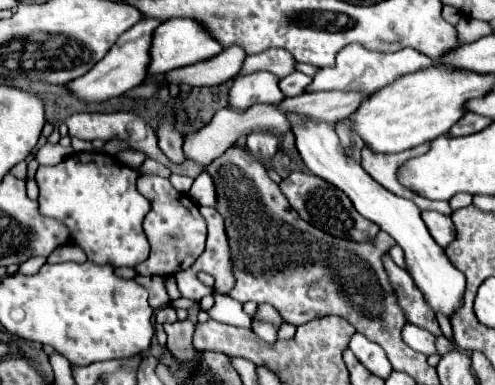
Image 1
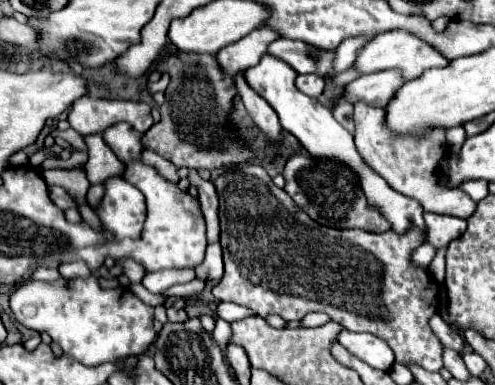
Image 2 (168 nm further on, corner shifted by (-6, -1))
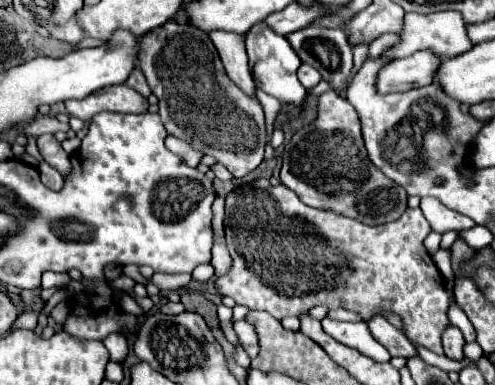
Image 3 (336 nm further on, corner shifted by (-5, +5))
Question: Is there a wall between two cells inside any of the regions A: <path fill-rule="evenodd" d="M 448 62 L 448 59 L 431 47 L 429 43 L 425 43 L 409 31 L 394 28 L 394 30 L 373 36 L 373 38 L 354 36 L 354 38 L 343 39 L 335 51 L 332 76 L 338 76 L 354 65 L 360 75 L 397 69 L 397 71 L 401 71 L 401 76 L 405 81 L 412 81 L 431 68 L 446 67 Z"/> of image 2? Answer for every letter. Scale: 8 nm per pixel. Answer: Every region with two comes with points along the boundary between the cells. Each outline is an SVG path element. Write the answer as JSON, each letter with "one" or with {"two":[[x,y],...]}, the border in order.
{"A":{"two":[[371,38],[356,53],[353,64]]}}

